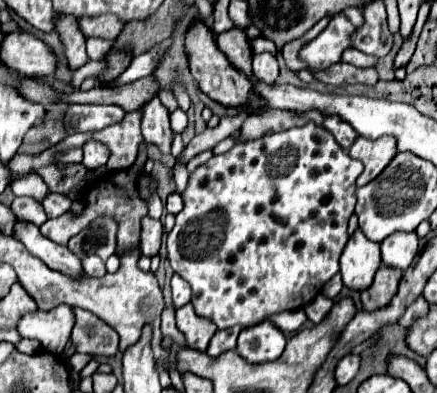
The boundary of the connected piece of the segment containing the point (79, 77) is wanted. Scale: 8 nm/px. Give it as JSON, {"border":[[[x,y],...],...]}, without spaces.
{"border":[[[100,59],[100,61],[88,61],[88,63],[82,65],[80,69],[76,69],[76,73],[74,73],[74,77],[72,77],[72,85],[78,89],[80,83],[82,83],[86,77],[98,79],[98,75],[102,75],[102,71],[106,71],[106,59]]]}

